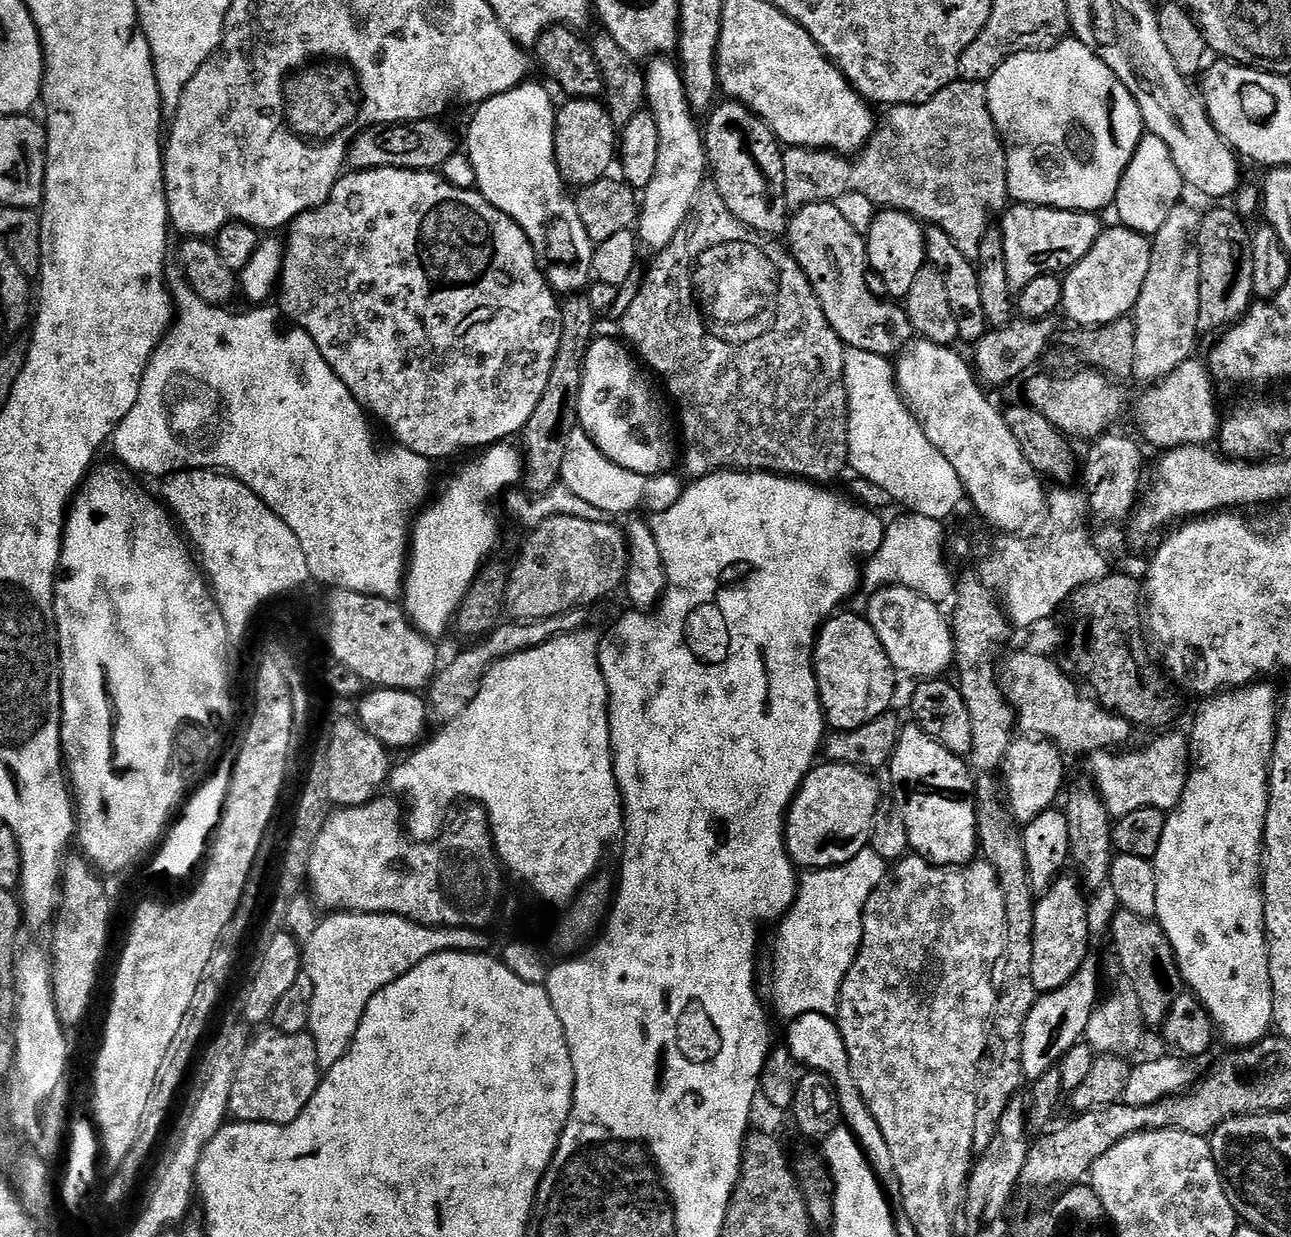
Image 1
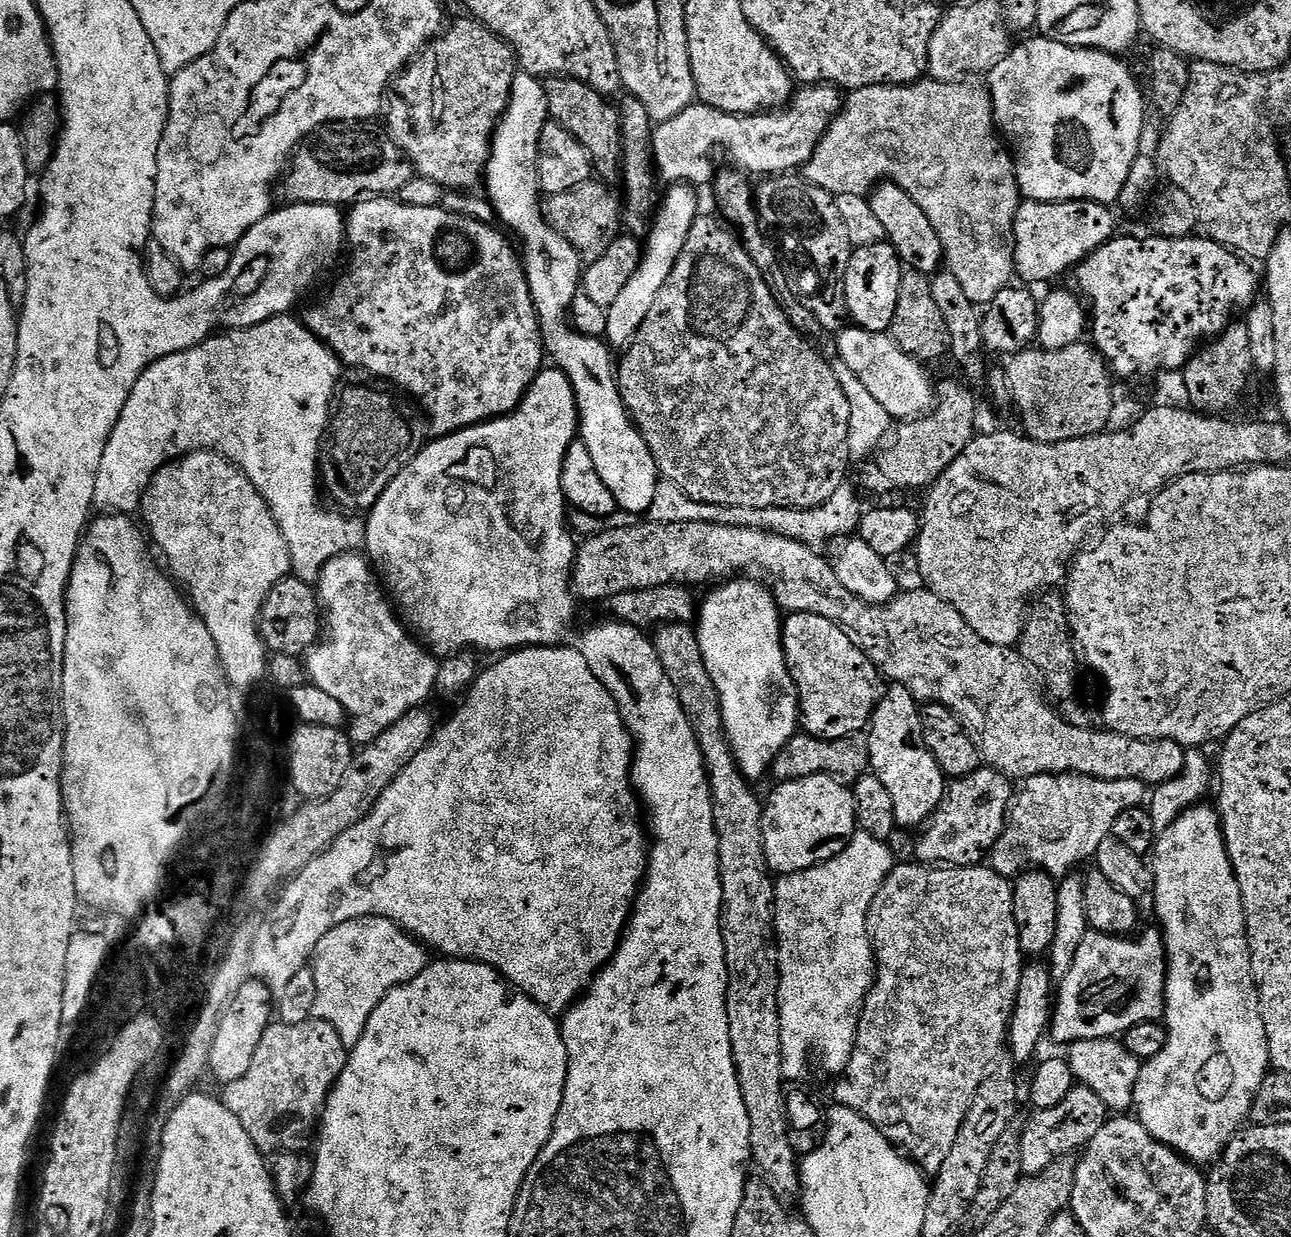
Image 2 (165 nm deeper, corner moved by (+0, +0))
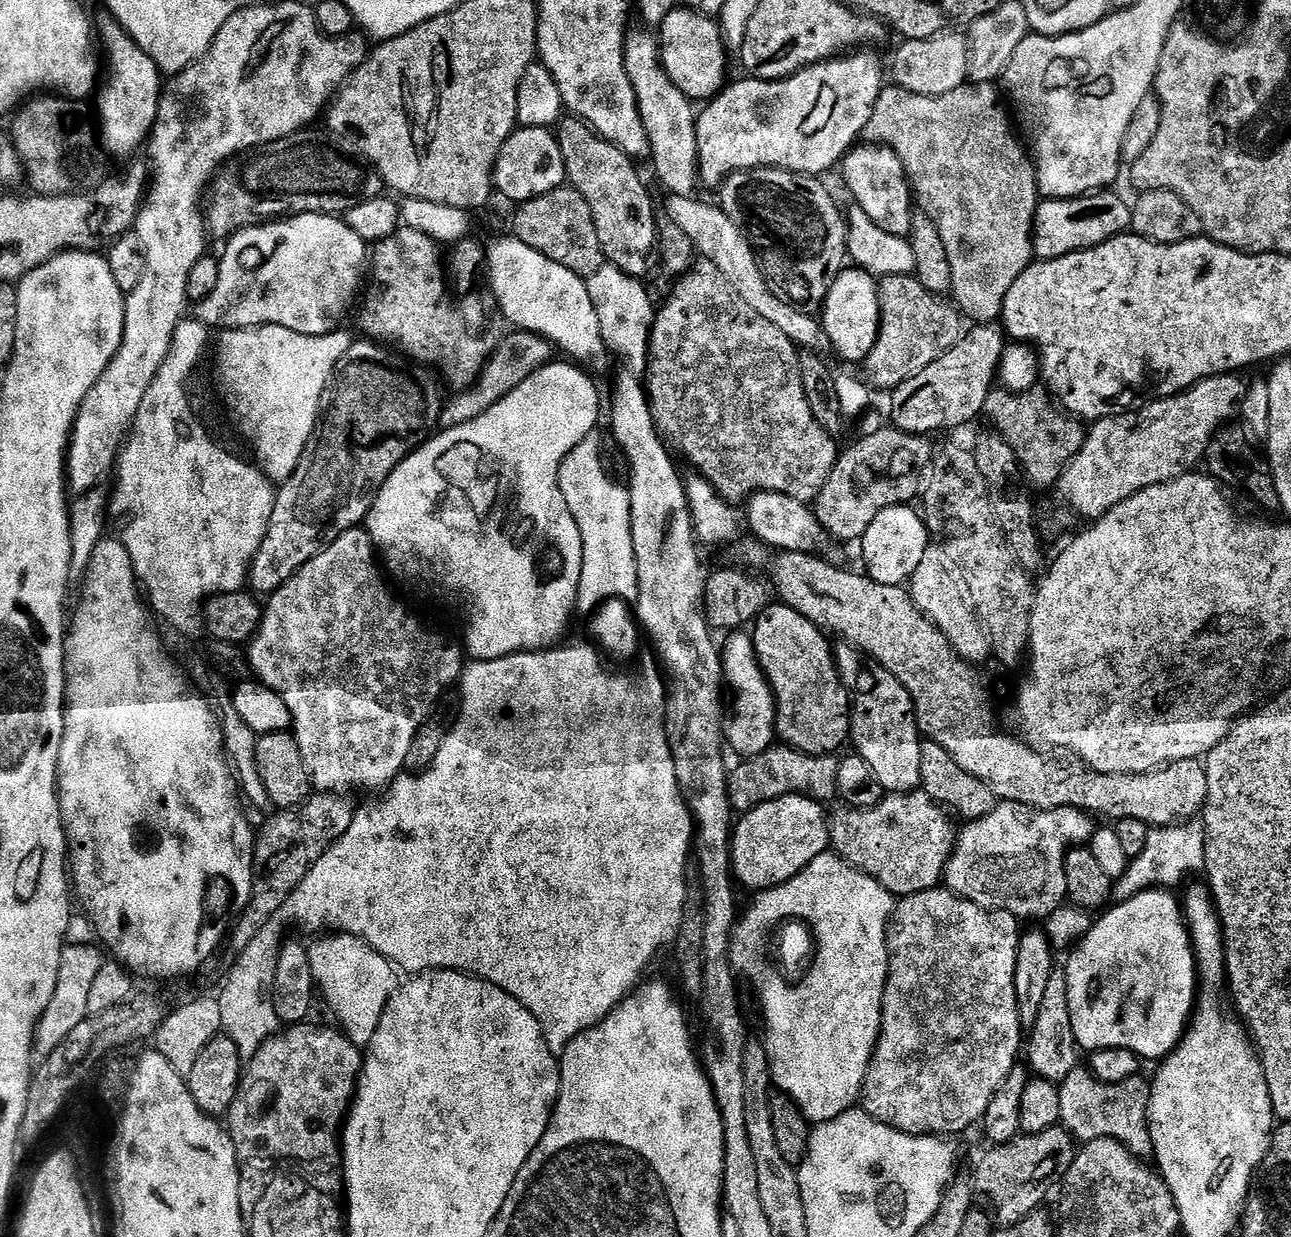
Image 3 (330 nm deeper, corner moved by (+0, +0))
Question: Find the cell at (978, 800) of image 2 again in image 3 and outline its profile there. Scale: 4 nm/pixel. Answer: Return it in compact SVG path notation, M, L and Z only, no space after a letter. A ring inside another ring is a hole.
M922 790L888 794L869 808L843 811L830 820L830 844L841 860L879 880L896 898L913 896L941 883L958 828L952 825L953 817Z

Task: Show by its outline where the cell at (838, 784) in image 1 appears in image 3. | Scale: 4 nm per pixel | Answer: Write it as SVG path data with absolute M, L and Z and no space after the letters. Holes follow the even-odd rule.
M783 796L743 813L731 829L731 875L735 883L740 888L753 888L756 894L766 892L790 882L790 878L803 872L814 858L825 855L830 848L830 816L824 813L824 808L821 801L811 800L809 796Z

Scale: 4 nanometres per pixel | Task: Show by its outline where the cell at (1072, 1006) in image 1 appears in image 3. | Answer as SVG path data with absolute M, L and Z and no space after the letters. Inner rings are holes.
M1149 890L1139 892L1137 896L1121 899L1121 904L1114 905L1101 920L1097 919L1091 930L1085 936L1080 937L1078 943L1071 949L1070 955L1072 957L1068 960L1068 969L1063 969L1062 975L1066 982L1070 1026L1077 1045L1081 1049L1088 1048L1087 1051L1093 1053L1107 1048L1125 1048L1140 1057L1141 1061L1156 1060L1155 1062L1160 1062L1180 1045L1180 1039L1183 1038L1196 1007L1198 973L1196 971L1196 954L1192 951L1192 937L1188 934L1188 926L1182 911L1181 901L1177 897L1175 900L1172 896L1175 895L1168 890Z

